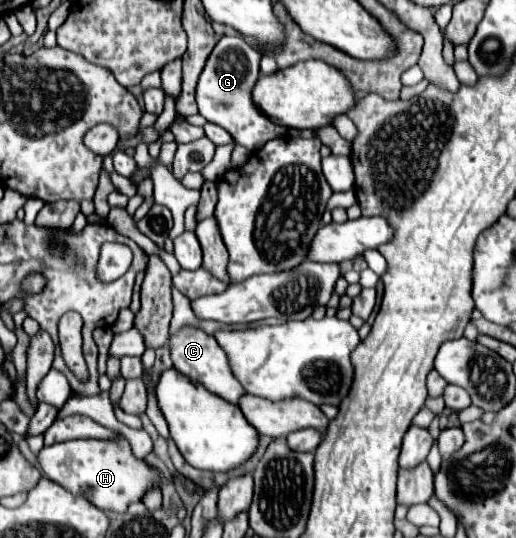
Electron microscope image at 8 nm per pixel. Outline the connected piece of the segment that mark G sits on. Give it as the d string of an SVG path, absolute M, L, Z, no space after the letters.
M224 37L212 51L212 55L206 61L206 67L200 75L198 89L196 89L196 101L200 115L204 115L210 123L216 123L224 127L234 143L246 147L248 151L258 151L264 147L270 139L282 137L286 133L286 127L272 123L258 107L252 103L252 87L258 81L260 75L260 53L254 51L244 39L240 37Z

